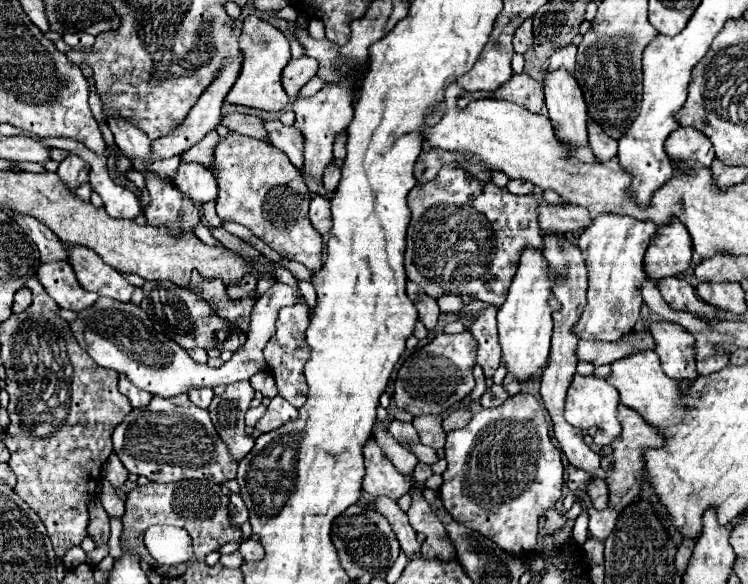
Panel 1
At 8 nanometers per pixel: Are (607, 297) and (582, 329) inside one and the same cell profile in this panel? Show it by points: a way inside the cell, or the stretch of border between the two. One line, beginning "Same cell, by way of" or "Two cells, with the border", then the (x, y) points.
Same cell, by way of (585, 317)

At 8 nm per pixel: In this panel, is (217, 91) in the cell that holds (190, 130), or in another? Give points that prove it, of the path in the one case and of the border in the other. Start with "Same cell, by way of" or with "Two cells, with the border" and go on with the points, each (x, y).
Same cell, by way of (212, 116)

